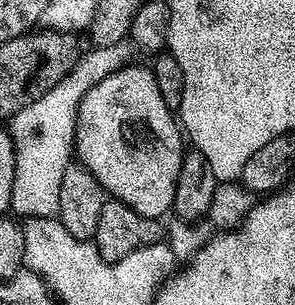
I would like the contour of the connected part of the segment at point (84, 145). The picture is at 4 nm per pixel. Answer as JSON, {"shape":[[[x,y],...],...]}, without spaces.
{"shape":[[[129,62],[116,73],[98,82],[82,98],[77,114],[75,155],[90,170],[90,174],[94,174],[105,193],[111,199],[120,200],[130,206],[130,210],[153,218],[160,218],[163,212],[172,212],[174,190],[178,186],[178,170],[182,170],[185,151],[186,140],[182,129],[166,98],[162,98],[158,82],[154,82],[151,67],[144,65],[143,68],[136,62]]]}

